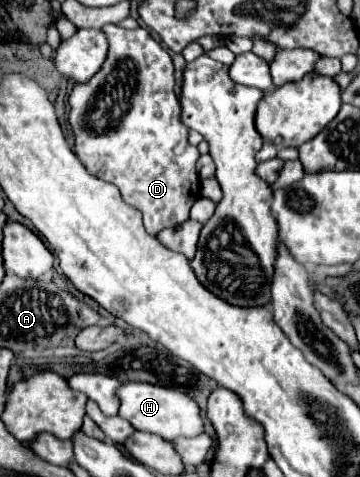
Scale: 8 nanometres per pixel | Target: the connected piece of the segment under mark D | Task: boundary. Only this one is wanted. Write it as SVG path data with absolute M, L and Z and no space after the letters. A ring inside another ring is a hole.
M105 25L101 31L107 35L109 55L99 73L87 83L75 85L69 97L75 155L91 175L117 185L123 199L143 213L145 229L157 235L161 229L189 219L189 209L199 197L195 169L199 151L187 143L189 129L181 123L181 105L173 91L175 69L169 53L147 29ZM121 93L131 93L125 111L121 111ZM91 117L107 117L107 127L99 129Z

